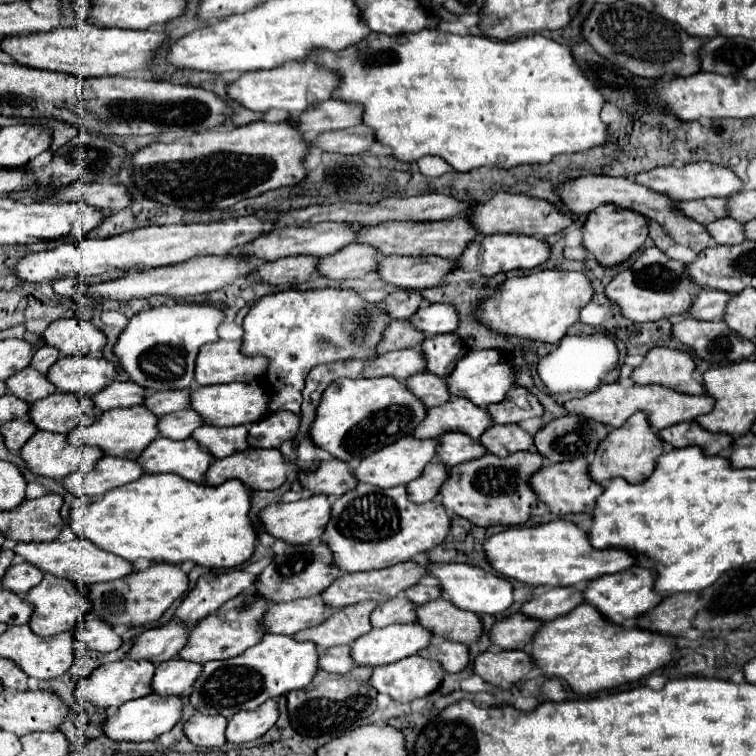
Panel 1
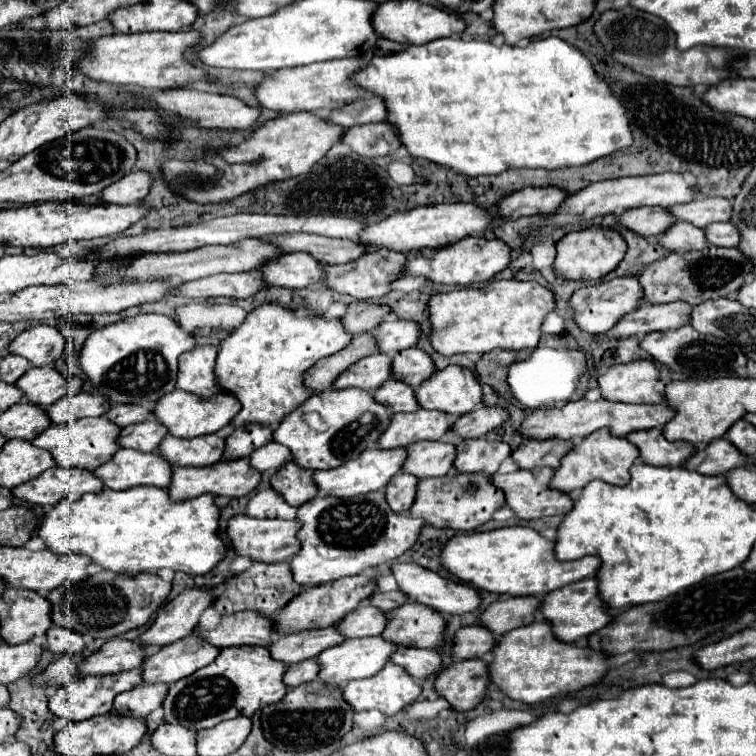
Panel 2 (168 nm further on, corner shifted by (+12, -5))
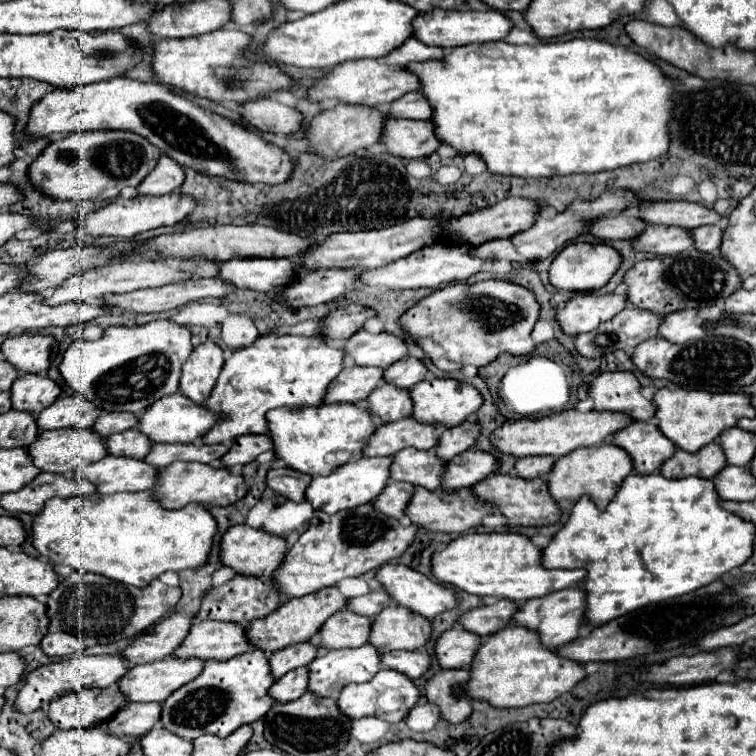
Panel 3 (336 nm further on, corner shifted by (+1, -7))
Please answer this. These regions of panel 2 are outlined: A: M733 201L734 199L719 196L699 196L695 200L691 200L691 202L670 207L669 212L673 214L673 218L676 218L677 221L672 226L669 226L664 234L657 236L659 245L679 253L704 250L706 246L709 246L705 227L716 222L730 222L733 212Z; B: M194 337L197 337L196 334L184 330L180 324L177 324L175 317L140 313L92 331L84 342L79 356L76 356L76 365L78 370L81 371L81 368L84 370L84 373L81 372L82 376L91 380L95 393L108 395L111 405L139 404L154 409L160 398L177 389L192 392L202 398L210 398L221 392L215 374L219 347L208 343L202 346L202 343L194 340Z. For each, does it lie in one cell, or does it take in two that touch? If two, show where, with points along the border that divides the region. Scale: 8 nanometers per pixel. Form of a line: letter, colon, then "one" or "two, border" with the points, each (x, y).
A: two, border (677, 221), (687, 221), (704, 229)
B: two, border (198, 343), (178, 357), (175, 381), (177, 388)

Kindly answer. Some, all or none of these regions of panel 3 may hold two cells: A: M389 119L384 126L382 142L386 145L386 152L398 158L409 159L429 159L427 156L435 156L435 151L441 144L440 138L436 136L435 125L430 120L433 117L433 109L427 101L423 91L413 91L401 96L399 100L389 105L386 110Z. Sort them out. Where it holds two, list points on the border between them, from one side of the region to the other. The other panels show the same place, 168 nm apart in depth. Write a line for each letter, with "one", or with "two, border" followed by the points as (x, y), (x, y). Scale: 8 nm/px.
A: two, border (389, 118), (400, 117), (429, 120)

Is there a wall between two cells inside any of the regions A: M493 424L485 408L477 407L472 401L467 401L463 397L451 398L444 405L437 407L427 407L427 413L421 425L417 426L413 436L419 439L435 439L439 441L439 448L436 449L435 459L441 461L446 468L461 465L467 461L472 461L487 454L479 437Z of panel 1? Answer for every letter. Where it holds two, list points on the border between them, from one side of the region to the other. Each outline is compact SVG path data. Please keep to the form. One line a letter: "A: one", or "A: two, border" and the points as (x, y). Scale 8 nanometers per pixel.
A: two, border (437, 438), (446, 431), (458, 431), (478, 440)

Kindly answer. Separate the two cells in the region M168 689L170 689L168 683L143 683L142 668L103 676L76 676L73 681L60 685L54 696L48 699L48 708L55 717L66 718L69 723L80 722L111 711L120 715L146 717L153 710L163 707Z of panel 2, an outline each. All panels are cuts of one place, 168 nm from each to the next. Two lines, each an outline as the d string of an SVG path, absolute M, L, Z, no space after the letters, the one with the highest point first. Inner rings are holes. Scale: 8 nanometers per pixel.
M142 668L125 670L119 674L105 674L103 676L76 676L73 681L60 685L58 690L54 692L54 696L48 699L48 708L50 713L54 713L57 718L66 718L69 723L80 722L81 720L113 711L116 696L136 688L140 683L143 683Z
M140 683L136 688L116 696L113 711L120 715L146 717L153 710L163 707L168 689L168 683Z

